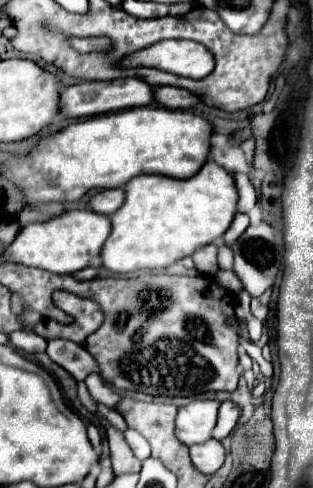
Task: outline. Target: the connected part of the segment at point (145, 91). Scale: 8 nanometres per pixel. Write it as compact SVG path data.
M138 77L128 79L114 79L114 81L84 81L78 85L70 85L60 95L60 113L68 119L80 119L90 115L102 115L142 105L154 103L154 87Z

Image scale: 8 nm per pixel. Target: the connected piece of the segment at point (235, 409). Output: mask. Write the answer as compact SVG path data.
M224 401L220 405L220 409L218 409L218 425L214 427L212 437L218 439L218 441L228 437L230 431L236 427L238 419L240 419L240 407L236 403L232 403L232 401Z

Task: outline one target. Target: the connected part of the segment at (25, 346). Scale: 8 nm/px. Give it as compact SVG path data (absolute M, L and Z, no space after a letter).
M24 329L14 331L10 335L10 343L16 349L24 351L24 353L42 353L46 349L46 345L48 345L48 341L44 337L36 335L34 331L24 331Z

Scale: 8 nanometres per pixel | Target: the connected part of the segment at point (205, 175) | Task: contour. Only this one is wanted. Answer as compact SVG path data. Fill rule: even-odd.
M212 159L188 179L148 173L134 177L124 191L126 201L112 215L112 233L102 247L102 265L116 273L164 269L174 261L192 255L196 249L226 233L238 203L234 177Z

